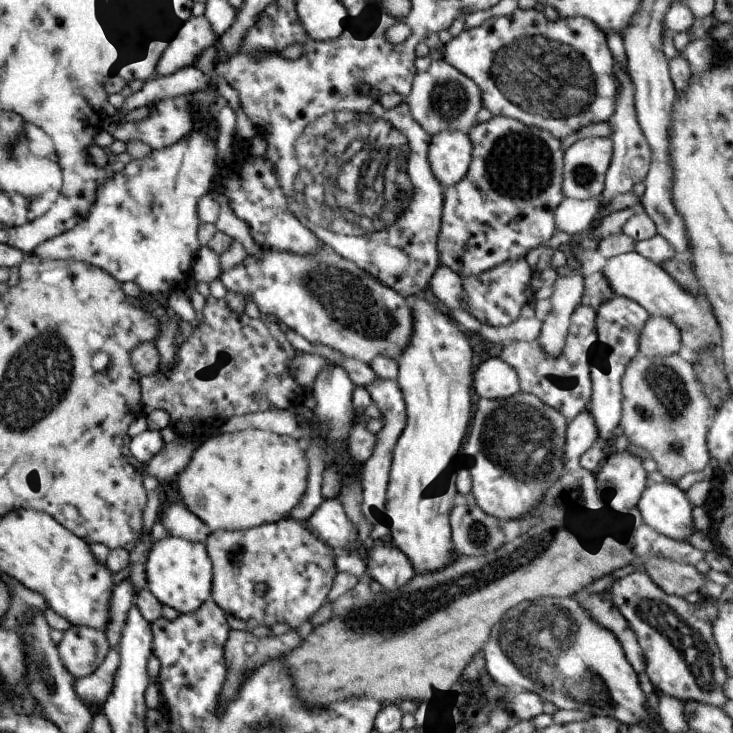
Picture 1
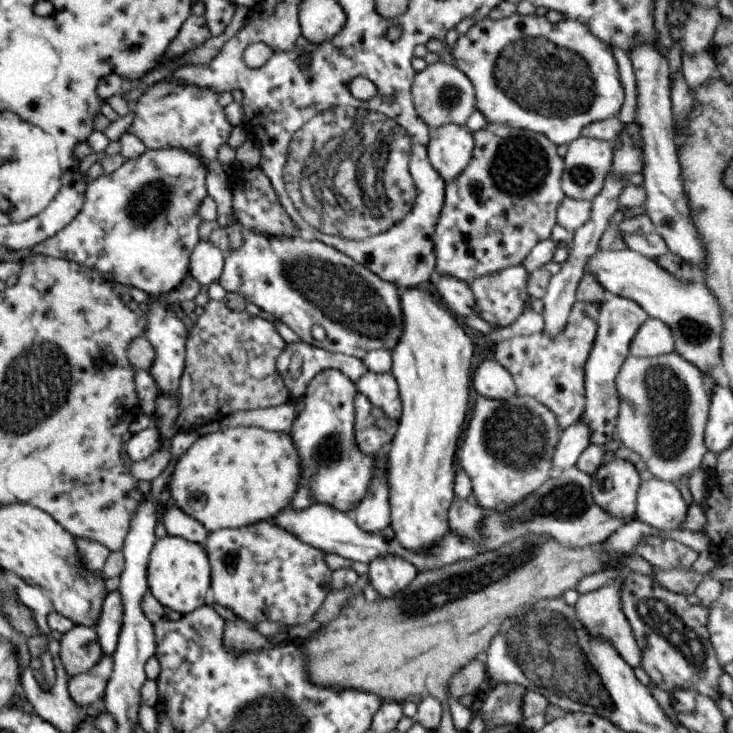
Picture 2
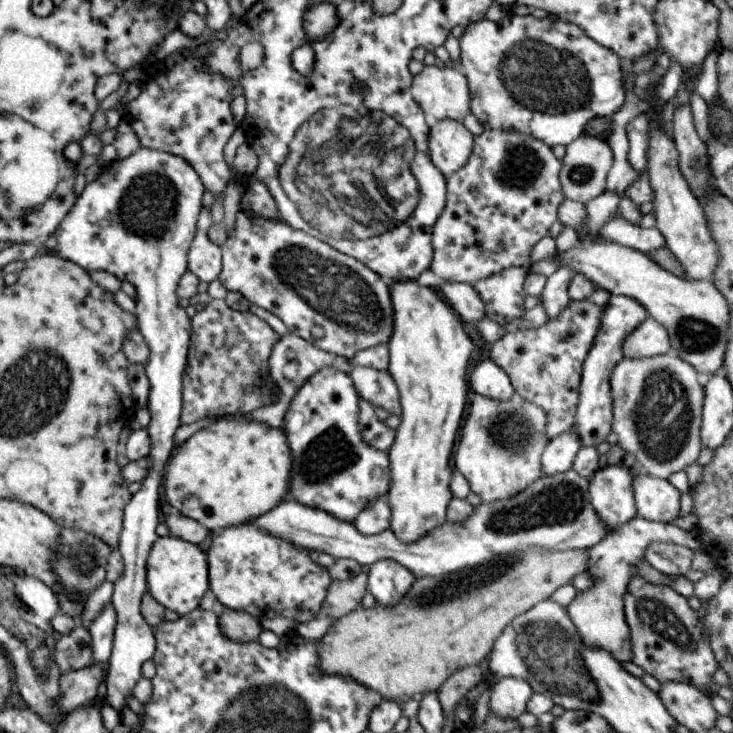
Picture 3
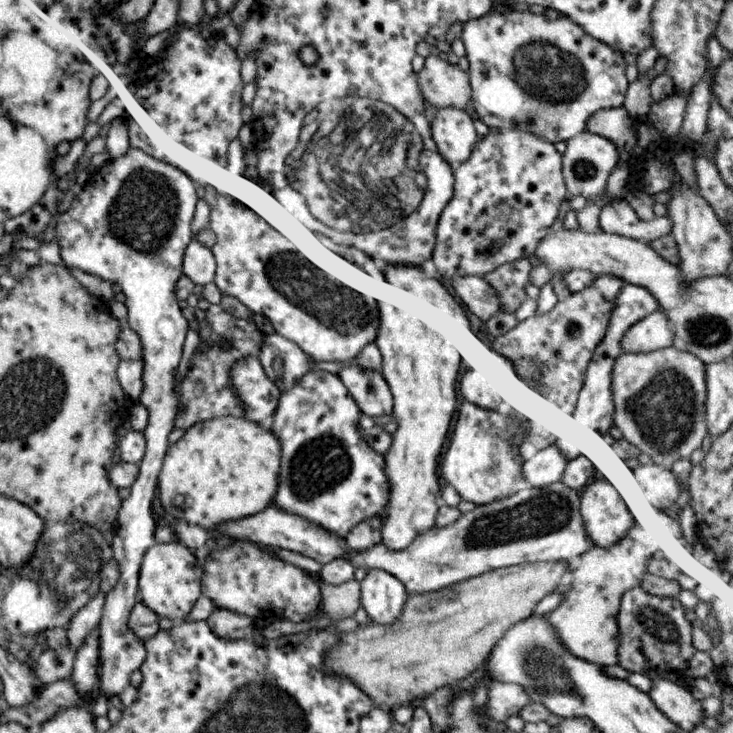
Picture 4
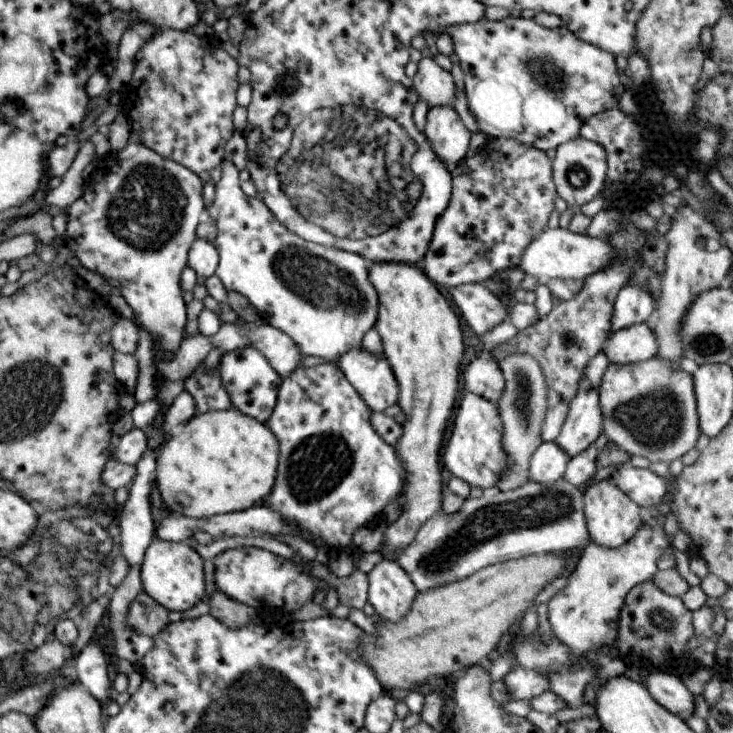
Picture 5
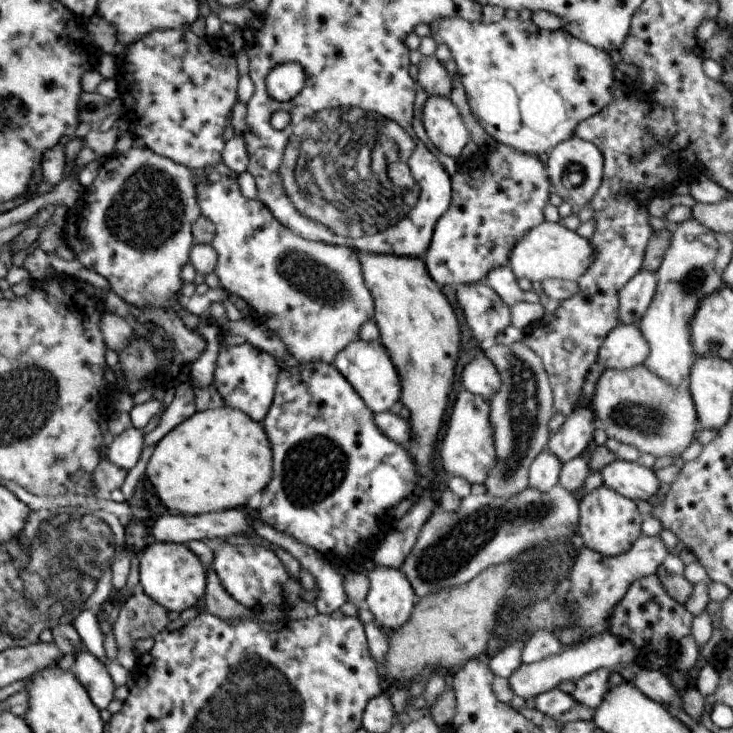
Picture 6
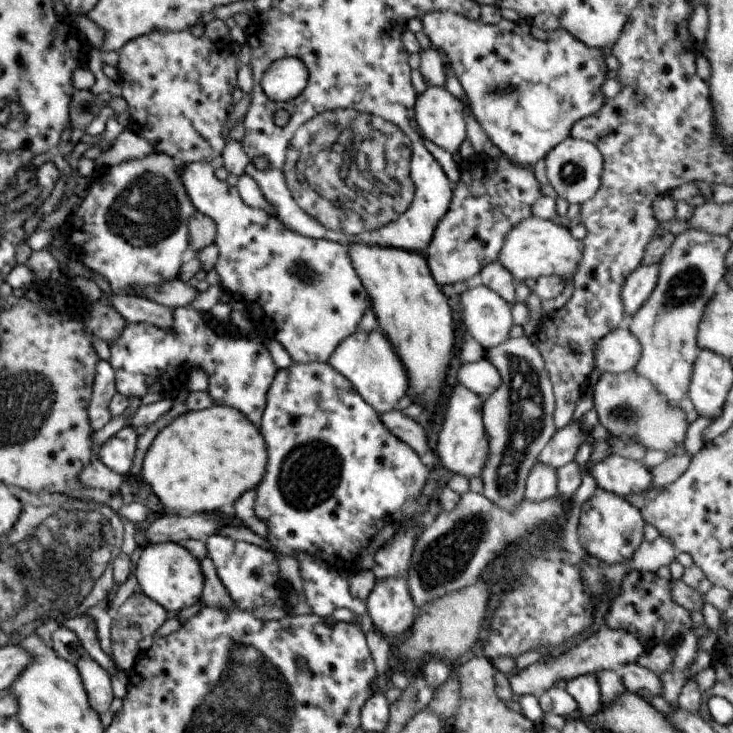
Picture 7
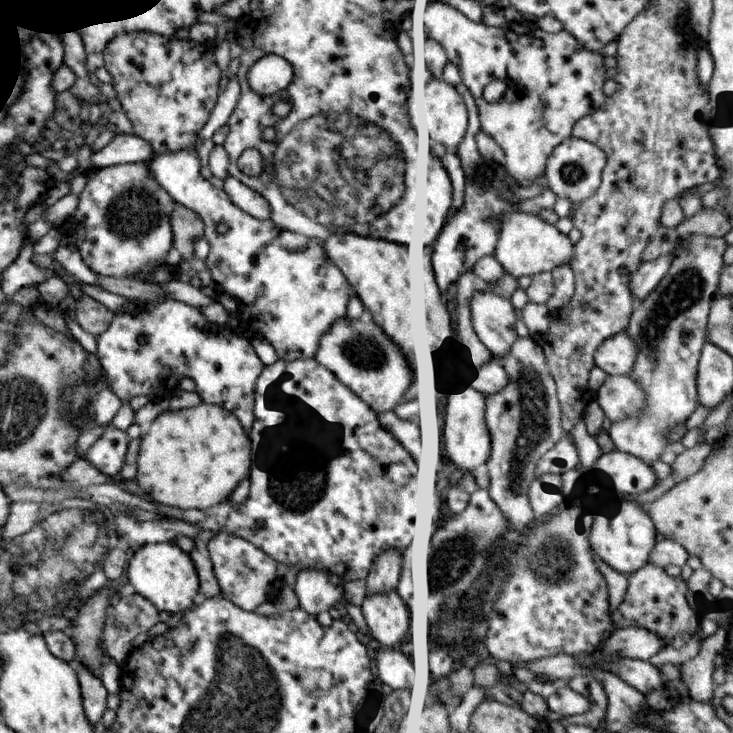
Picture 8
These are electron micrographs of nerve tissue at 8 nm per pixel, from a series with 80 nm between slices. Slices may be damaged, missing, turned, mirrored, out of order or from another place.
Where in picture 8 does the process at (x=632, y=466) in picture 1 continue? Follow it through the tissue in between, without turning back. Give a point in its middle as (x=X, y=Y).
(x=623, y=536)

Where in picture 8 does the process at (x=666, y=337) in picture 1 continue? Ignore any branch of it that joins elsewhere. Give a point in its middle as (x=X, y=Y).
(x=616, y=357)

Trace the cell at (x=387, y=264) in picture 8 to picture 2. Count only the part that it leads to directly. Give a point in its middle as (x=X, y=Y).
(x=431, y=364)

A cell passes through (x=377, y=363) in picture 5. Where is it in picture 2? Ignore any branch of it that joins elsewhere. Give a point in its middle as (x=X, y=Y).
(x=380, y=389)

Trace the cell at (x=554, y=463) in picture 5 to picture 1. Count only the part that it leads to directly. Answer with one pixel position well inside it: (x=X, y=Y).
(x=582, y=434)

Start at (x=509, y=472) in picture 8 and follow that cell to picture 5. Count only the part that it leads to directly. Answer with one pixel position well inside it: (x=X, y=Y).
(x=523, y=406)

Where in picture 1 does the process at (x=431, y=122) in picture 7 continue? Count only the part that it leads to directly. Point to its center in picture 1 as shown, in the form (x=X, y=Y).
(x=450, y=155)

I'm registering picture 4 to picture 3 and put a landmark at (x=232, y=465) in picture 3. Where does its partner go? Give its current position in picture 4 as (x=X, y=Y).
(x=229, y=468)

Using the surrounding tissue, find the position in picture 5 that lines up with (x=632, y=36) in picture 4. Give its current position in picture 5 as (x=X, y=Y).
(x=629, y=40)

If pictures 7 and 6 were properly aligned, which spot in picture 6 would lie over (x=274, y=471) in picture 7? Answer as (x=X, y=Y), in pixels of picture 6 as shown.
(x=274, y=471)

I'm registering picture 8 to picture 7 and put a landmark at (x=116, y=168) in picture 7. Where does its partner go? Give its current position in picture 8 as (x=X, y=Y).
(x=106, y=167)

